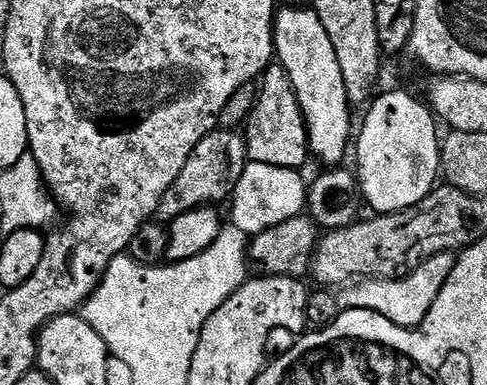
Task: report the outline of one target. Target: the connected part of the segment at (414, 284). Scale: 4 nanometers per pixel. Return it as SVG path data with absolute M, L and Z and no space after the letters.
M441 253L393 281L355 280L337 290L338 305L342 311L376 311L376 315L384 315L384 319L401 325L404 329L413 329L426 318L432 303L436 303L436 295L440 295L444 283L448 283L452 275L455 260L455 254Z

